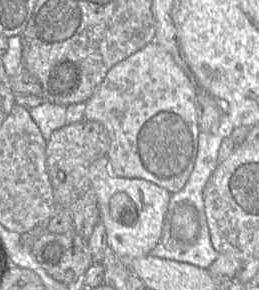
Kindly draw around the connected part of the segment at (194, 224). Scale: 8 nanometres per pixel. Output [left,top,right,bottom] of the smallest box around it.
[150,128,226,269]

